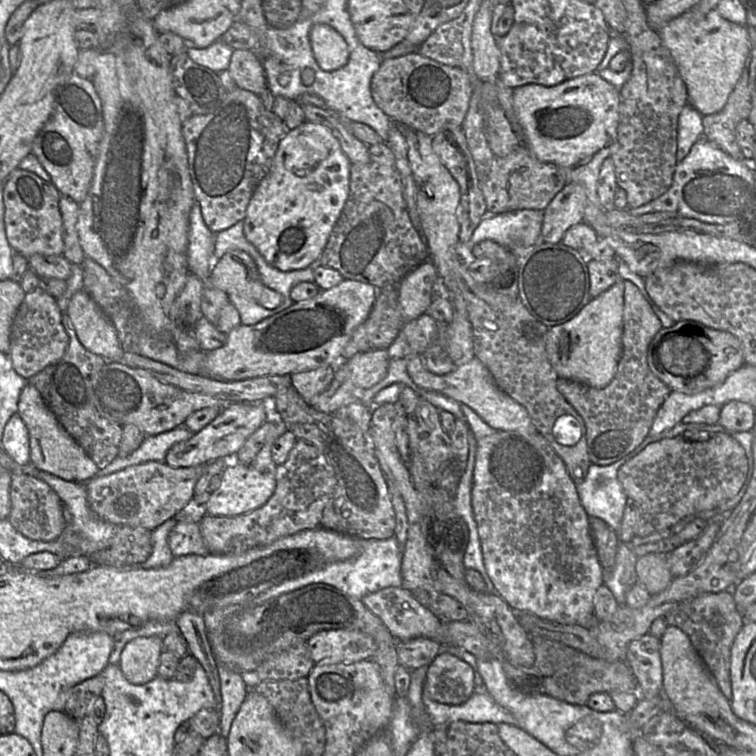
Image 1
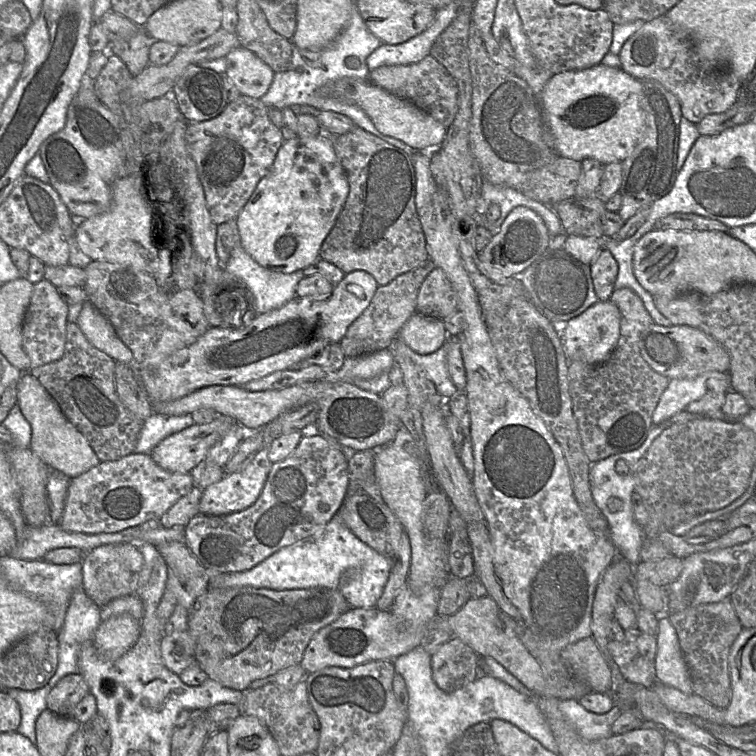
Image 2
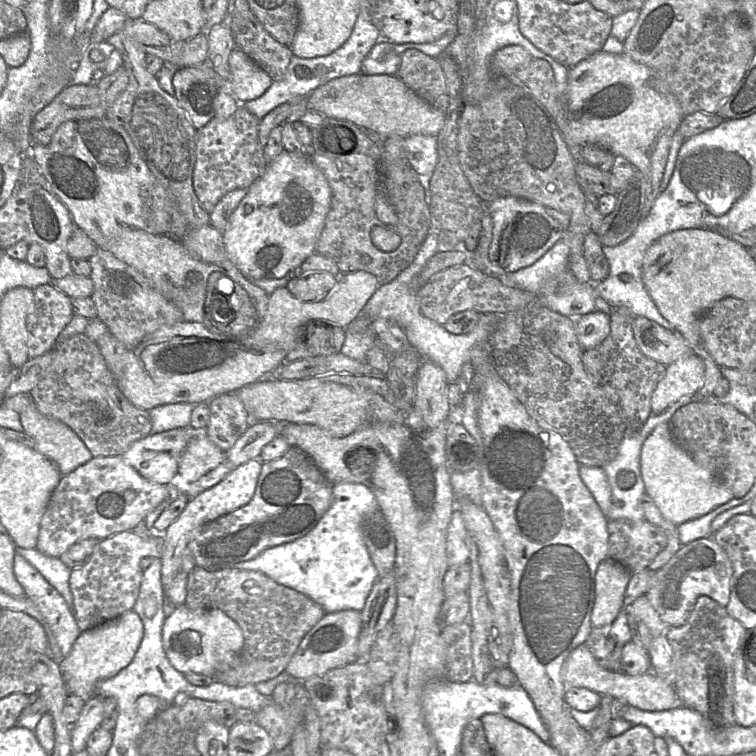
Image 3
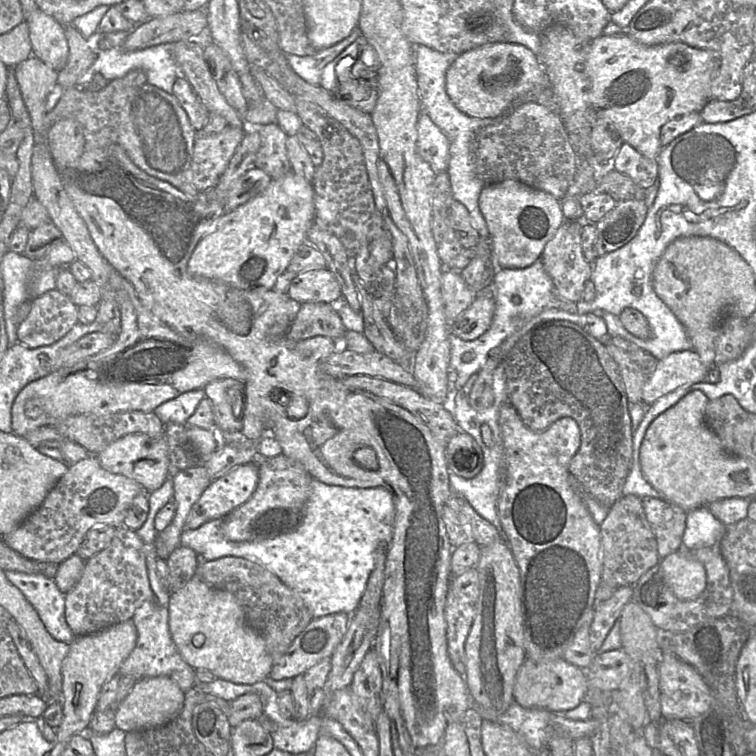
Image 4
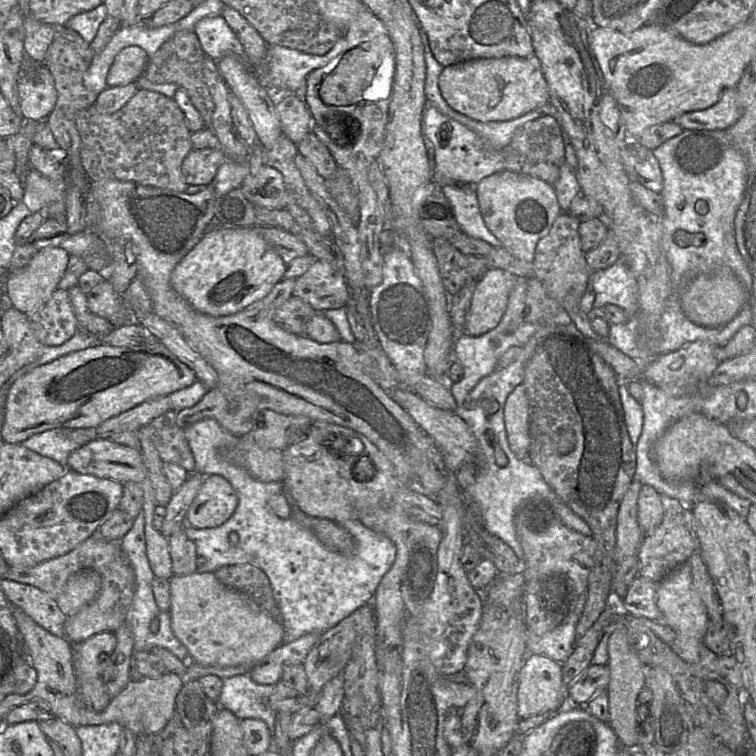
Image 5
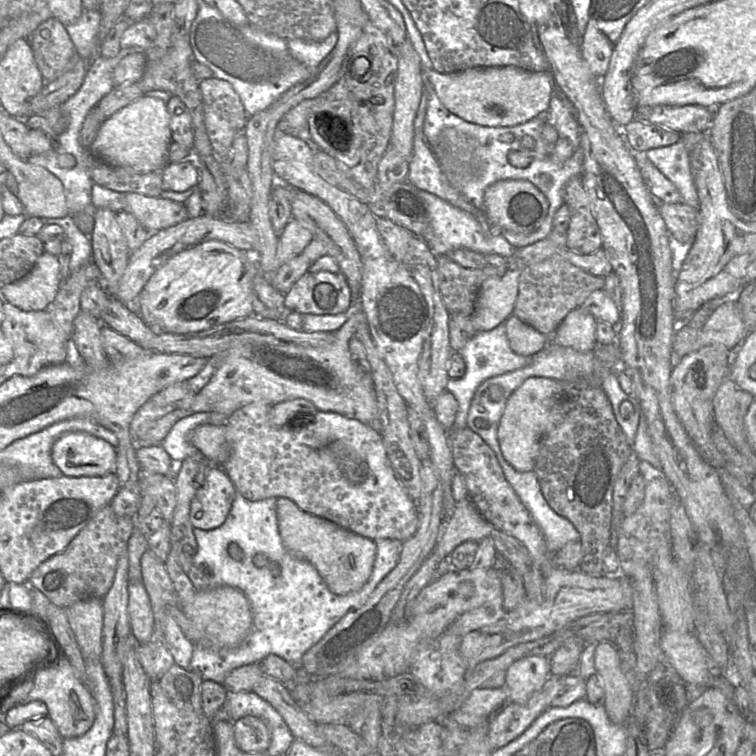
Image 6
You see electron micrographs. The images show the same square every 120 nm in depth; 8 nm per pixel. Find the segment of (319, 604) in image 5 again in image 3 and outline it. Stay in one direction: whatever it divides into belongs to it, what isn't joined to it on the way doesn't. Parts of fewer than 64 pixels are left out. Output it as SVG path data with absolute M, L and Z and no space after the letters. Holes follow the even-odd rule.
M354 482L333 484L331 506L308 534L295 541L271 547L235 567L265 574L275 582L308 596L327 613L361 611L379 579L362 535L364 517L377 508L377 499L368 486Z

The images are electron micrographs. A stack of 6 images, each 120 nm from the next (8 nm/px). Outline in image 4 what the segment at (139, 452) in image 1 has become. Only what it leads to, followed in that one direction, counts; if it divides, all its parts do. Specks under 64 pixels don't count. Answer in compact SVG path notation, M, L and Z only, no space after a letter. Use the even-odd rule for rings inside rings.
M202 389L188 391L165 401L156 407L153 412L163 424L184 425L204 397L205 394Z

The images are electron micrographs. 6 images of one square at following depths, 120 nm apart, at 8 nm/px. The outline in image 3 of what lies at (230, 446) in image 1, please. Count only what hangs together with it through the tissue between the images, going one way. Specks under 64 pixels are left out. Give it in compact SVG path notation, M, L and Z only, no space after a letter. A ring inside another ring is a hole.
M187 426L149 434L135 441L121 457L145 479L171 484L176 481L179 460L185 448L197 433Z

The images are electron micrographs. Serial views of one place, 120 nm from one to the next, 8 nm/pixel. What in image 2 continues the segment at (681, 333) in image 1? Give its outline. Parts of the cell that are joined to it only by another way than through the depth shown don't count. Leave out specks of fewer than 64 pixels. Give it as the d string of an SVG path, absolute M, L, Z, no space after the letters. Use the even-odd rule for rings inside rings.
M652 323L639 337L641 356L648 365L668 379L690 379L710 371L728 372L730 355L714 338L687 325L662 326Z

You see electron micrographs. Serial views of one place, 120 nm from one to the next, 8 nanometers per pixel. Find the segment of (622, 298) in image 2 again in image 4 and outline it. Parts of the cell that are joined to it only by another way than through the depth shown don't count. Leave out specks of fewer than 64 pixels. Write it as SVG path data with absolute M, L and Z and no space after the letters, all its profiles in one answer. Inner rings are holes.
M606 337L604 345L618 365L628 403L642 403L643 387L659 360L621 337Z

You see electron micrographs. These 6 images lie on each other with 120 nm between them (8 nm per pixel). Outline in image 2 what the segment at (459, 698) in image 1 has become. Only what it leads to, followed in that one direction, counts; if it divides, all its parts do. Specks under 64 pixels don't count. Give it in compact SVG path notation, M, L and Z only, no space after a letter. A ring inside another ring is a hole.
M452 637L433 655L432 677L445 692L461 689L476 679L480 656L462 640Z

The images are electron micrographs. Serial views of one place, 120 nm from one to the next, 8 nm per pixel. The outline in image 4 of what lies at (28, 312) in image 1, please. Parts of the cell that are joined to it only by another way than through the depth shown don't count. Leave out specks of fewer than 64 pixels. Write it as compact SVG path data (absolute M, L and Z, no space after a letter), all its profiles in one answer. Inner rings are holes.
M57 288L31 300L29 315L17 329L18 342L29 348L48 346L78 323L78 307Z

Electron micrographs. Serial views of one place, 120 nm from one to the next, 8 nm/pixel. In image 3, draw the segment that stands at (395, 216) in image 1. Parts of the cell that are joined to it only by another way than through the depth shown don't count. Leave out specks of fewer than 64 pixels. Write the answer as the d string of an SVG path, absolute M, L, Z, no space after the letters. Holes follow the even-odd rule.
M325 117L318 126L311 129L311 133L314 148L313 162L325 175L332 193L330 209L317 241L316 251L331 259L338 267L340 273L365 270L374 274L380 284L391 282L412 263L430 232L430 214L426 189L424 189L426 202L418 202L416 207L407 208L406 212L402 212L398 216L398 222L393 224L393 230L401 237L399 246L395 250L383 251L374 244L371 236L371 231L375 226L388 224L383 223L376 212L380 197L390 203L387 195L386 165L383 160L383 150L380 143L375 142L365 130L355 123L337 118Z

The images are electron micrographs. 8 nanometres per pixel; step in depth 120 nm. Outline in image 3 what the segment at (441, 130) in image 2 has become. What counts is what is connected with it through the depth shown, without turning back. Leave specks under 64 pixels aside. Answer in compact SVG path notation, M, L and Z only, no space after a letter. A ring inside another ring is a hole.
M353 74L341 76L319 86L300 99L282 104L266 114L259 123L258 141L261 147L265 147L270 131L286 122L300 120L300 117L308 111L318 111L326 117L348 120L357 126L363 126L373 133L384 136L399 135L408 137L412 134L424 134L437 137L446 121L446 114L432 106L421 96L410 89L401 79L388 74Z

